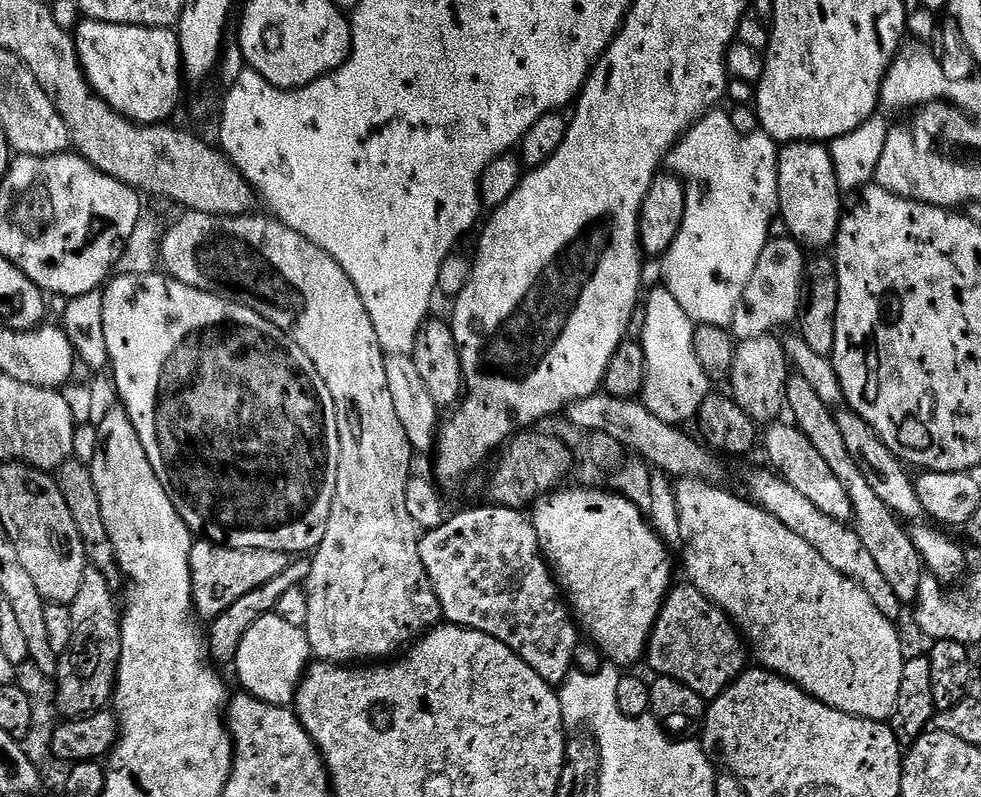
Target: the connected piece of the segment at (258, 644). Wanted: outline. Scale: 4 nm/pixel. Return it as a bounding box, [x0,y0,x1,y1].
[234,614,311,706]

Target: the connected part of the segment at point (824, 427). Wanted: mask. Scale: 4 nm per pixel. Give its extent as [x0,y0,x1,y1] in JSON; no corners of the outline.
[786,375,922,605]

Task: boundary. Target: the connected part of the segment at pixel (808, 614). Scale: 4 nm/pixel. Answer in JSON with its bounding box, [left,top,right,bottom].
[674,476,906,721]

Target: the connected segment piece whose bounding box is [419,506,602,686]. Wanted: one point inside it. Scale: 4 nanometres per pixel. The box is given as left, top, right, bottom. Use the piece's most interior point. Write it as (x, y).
(485, 565)

